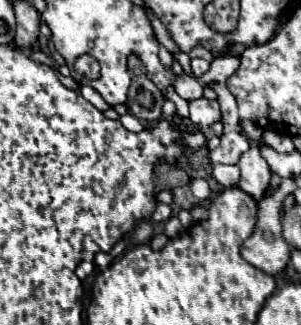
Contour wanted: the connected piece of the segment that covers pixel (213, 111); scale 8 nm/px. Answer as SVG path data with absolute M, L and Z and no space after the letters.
M198 98L194 102L190 102L190 122L194 128L198 130L206 130L208 126L212 126L214 122L222 120L222 112L216 100L206 100L206 98Z

